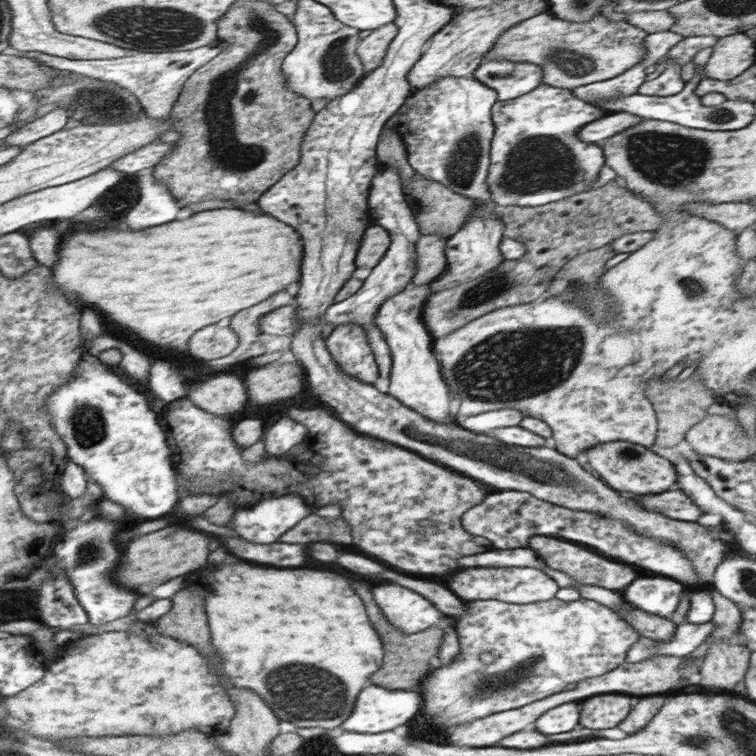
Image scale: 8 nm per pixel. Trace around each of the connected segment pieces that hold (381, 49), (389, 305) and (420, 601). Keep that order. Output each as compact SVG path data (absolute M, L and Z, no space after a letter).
M390 22L390 24L382 26L382 28L372 31L369 36L359 41L356 51L361 55L361 61L364 63L367 73L376 70L382 64L389 46L398 32L400 32L400 28L397 23Z
M411 284L402 292L394 293L384 300L376 311L374 324L384 334L388 343L392 366L389 376L390 384L386 393L394 395L400 403L405 404L418 414L438 424L453 424L455 415L450 408L450 394L446 382L440 378L440 362L430 352L430 336L424 324L420 324L420 314L426 298L431 296L430 284Z
M400 584L376 586L372 588L372 596L382 614L406 634L417 634L431 629L445 617L426 598Z

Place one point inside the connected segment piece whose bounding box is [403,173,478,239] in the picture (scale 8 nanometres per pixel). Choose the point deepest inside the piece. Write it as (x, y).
(437, 210)

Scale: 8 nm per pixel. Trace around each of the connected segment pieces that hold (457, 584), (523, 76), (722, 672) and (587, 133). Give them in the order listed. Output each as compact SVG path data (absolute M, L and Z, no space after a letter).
M476 567L458 569L446 578L446 586L462 600L498 600L512 604L530 604L555 598L559 586L542 569L530 567Z
M492 60L482 62L472 77L497 91L499 100L518 98L542 82L542 68L526 62L510 60Z
M729 641L713 643L699 666L697 682L693 688L701 692L730 693L744 674L748 673L750 650L744 645L731 645Z
M619 112L606 114L604 118L598 118L596 122L590 122L578 133L578 138L582 142L600 143L612 136L618 135L618 132L631 128L634 123L641 122L642 119L636 114L630 112Z

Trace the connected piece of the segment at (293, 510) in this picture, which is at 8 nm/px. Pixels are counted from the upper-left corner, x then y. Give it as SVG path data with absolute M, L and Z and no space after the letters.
M281 496L257 502L250 510L235 510L234 530L254 542L276 542L278 536L294 528L302 518L315 511L302 496Z

